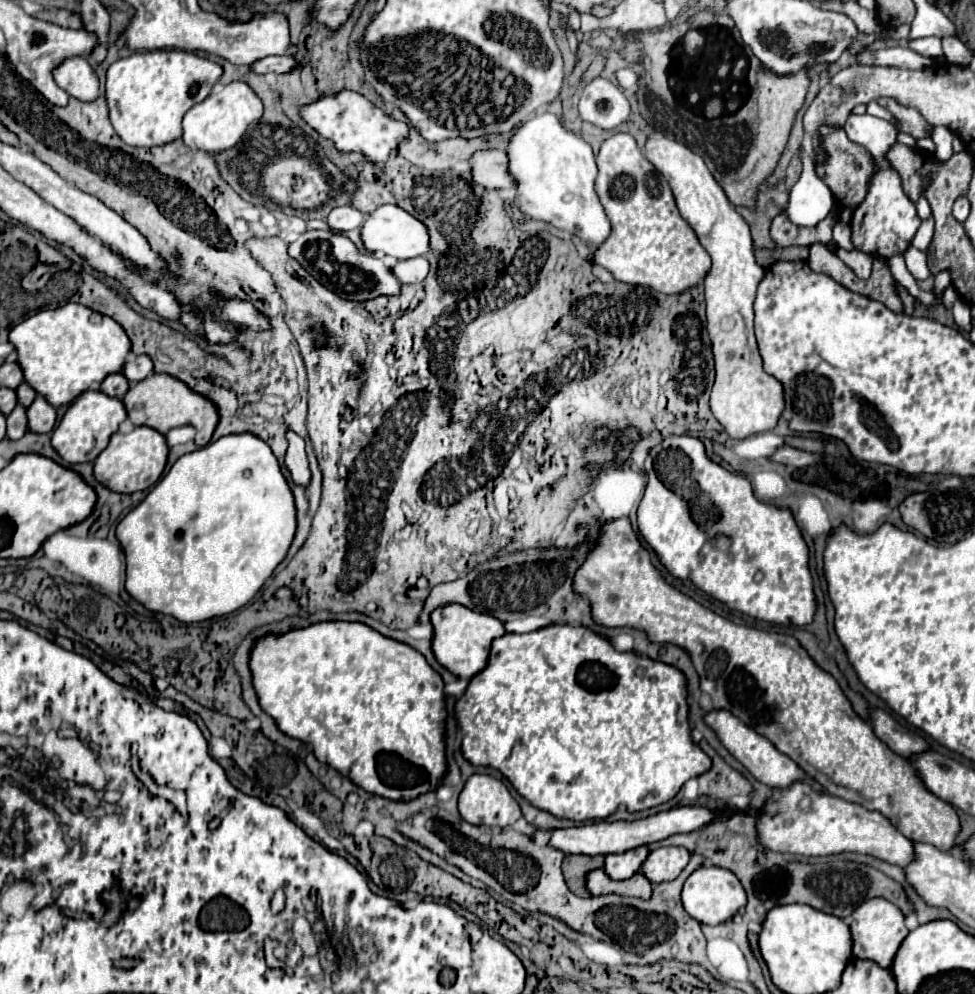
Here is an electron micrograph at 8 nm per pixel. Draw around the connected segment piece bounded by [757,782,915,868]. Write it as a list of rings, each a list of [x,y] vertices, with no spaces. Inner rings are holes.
[[[795,782],[791,790],[781,790],[781,800],[765,804],[763,818],[757,818],[757,834],[759,842],[773,852],[791,852],[803,856],[829,856],[841,852],[857,852],[869,854],[889,864],[897,864],[905,868],[915,860],[915,846],[913,840],[905,838],[883,814],[871,812],[859,804],[829,796],[829,794],[815,794],[803,782]],[[803,798],[811,798],[811,810],[801,812],[797,804]]]

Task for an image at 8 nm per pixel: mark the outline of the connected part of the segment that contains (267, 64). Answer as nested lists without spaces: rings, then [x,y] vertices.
[[[267,56],[259,62],[255,62],[251,68],[253,72],[257,74],[267,74],[267,72],[275,72],[275,74],[285,74],[285,72],[291,72],[295,68],[299,68],[301,64],[291,58],[291,56]]]

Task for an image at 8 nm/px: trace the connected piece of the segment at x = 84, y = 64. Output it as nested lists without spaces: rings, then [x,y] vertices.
[[[69,58],[55,68],[55,82],[73,98],[93,102],[99,98],[99,76],[85,58]]]

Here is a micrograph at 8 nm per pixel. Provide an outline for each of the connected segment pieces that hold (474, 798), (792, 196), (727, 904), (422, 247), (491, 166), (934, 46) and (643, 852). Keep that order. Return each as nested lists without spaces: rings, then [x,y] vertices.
[[[473,774],[467,778],[467,782],[459,794],[459,812],[461,812],[463,820],[467,820],[475,826],[487,824],[487,826],[505,828],[509,824],[515,824],[521,818],[521,808],[509,794],[507,786],[489,774]]]
[[[805,138],[803,146],[801,146],[803,172],[801,172],[801,178],[797,180],[797,184],[789,192],[787,218],[795,226],[813,228],[821,220],[825,220],[827,214],[833,210],[835,196],[831,194],[827,184],[823,184],[819,178],[815,178],[815,172],[811,170],[811,160],[807,160],[807,152],[813,152],[809,138]]]
[[[701,866],[699,870],[695,870],[687,878],[687,882],[683,886],[681,900],[683,900],[685,910],[695,920],[699,920],[701,924],[715,926],[715,924],[731,920],[747,904],[747,894],[745,894],[745,888],[739,882],[739,878],[731,870],[723,870],[723,868],[717,868],[717,866],[713,866],[713,868]]]
[[[385,204],[385,206],[377,208],[363,222],[361,238],[363,238],[363,244],[369,252],[383,252],[383,254],[395,256],[399,260],[423,256],[431,250],[429,248],[429,230],[427,230],[427,226],[421,220],[417,220],[415,216],[411,216],[409,212],[405,212],[403,208],[395,206],[395,204]]]
[[[477,150],[469,158],[471,176],[483,188],[509,190],[511,178],[507,178],[507,154],[503,150]]]
[[[935,36],[910,40],[908,46],[913,51],[927,57],[941,56],[941,40]]]
[[[639,846],[639,850],[627,850],[623,854],[609,854],[605,858],[605,872],[613,880],[627,880],[641,870],[647,856],[649,856],[647,846]]]

